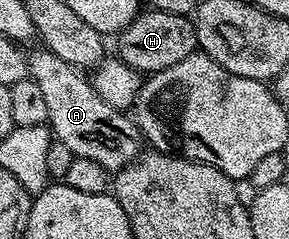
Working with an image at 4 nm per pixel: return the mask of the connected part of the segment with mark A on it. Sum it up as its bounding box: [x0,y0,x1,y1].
[28,48,142,172]

